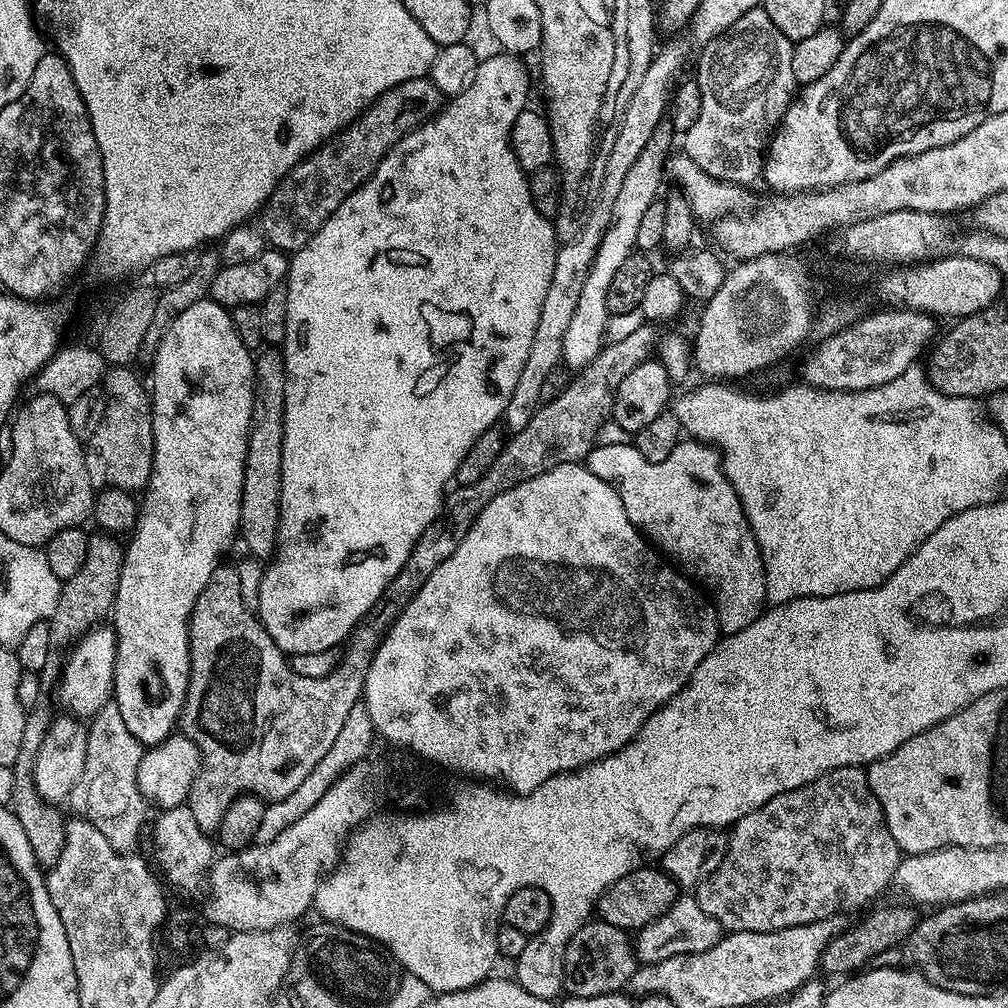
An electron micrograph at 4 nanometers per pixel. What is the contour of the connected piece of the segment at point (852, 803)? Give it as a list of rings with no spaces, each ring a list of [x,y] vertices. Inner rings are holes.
[[[860,766],[835,768],[829,772],[824,772],[818,779],[806,786],[770,798],[770,802],[766,802],[758,810],[746,814],[737,824],[731,825],[730,835],[728,836],[728,859],[722,862],[722,866],[718,866],[716,873],[705,884],[695,889],[694,897],[702,910],[710,914],[711,918],[717,919],[724,930],[734,932],[786,930],[790,926],[802,926],[815,920],[825,920],[837,915],[837,913],[848,914],[851,908],[860,908],[863,904],[870,903],[887,884],[889,886],[893,883],[901,859],[900,847],[898,842],[894,840],[894,834],[890,834],[882,806],[868,781],[867,771]]]

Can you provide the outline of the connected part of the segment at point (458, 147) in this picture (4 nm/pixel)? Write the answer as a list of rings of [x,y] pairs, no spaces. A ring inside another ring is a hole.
[[[512,54],[499,55],[481,61],[464,91],[443,105],[435,122],[417,127],[392,145],[391,153],[380,161],[376,171],[340,203],[338,210],[315,232],[310,242],[291,253],[286,277],[288,288],[286,287],[284,302],[282,345],[286,395],[278,553],[271,561],[273,564],[265,570],[264,576],[259,577],[258,601],[261,624],[286,654],[301,656],[330,652],[337,647],[335,644],[343,645],[351,637],[356,625],[379,605],[393,578],[408,561],[404,556],[408,548],[360,548],[360,528],[356,528],[360,520],[356,520],[356,516],[352,516],[352,508],[348,508],[348,496],[352,496],[352,472],[348,472],[348,468],[352,468],[352,460],[356,460],[352,444],[360,448],[360,420],[368,420],[368,416],[376,412],[376,408],[372,408],[372,400],[384,400],[384,396],[428,396],[428,388],[424,388],[424,384],[416,384],[416,388],[400,388],[400,384],[388,384],[392,392],[380,392],[380,384],[384,384],[384,380],[440,380],[440,392],[436,392],[436,396],[444,396],[444,392],[448,392],[448,396],[456,396],[456,424],[472,424],[472,436],[481,436],[508,409],[514,386],[518,386],[518,378],[522,374],[522,364],[530,354],[530,346],[538,330],[538,318],[542,318],[542,302],[546,302],[546,290],[550,290],[550,282],[554,278],[558,239],[552,229],[553,221],[531,205],[529,193],[520,182],[520,179],[525,179],[526,173],[512,149],[511,131],[518,114],[525,111],[526,104],[523,100],[528,96],[530,76],[520,76],[523,68],[516,68],[516,64],[512,64]]]

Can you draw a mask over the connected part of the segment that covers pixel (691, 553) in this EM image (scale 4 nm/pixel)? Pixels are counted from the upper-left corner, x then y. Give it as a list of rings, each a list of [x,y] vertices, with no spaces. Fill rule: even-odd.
[[[688,438],[677,444],[676,449],[662,463],[656,464],[643,456],[631,443],[600,442],[588,453],[586,467],[598,474],[602,482],[611,484],[616,489],[635,528],[639,528],[665,557],[675,561],[697,585],[706,589],[716,609],[716,621],[720,623],[720,631],[724,636],[737,636],[765,611],[768,595],[764,559],[760,557],[760,547],[752,533],[749,513],[742,506],[724,470],[721,453],[713,445]]]

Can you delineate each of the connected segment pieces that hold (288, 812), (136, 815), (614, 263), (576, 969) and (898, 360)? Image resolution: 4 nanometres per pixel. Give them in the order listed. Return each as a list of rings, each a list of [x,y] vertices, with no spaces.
[[[363,703],[356,704],[354,710],[350,710],[346,722],[342,722],[342,731],[338,733],[338,738],[334,738],[334,746],[330,746],[330,750],[326,750],[326,758],[322,758],[322,762],[318,762],[318,766],[314,766],[314,770],[310,770],[306,782],[302,782],[302,786],[298,786],[298,790],[294,790],[294,794],[290,794],[281,800],[271,801],[268,804],[266,814],[262,816],[262,826],[258,828],[255,843],[274,841],[278,834],[282,834],[282,830],[286,830],[308,810],[313,809],[315,804],[321,801],[322,796],[334,786],[334,782],[348,768],[360,760],[369,759],[371,752],[368,751],[371,750],[372,743],[377,743],[377,740],[376,728],[370,722],[370,714],[367,708],[364,707]]]
[[[115,704],[105,707],[91,721],[92,728],[88,735],[88,757],[85,762],[85,773],[82,774],[78,797],[80,804],[85,808],[85,815],[92,824],[108,838],[110,844],[118,852],[131,853],[146,822],[146,814],[150,804],[143,794],[140,781],[141,766],[143,764],[144,746],[136,740],[124,721],[120,708]]]
[[[643,154],[634,162],[634,166],[630,166],[630,174],[626,174],[626,182],[622,182],[622,194],[618,194],[616,203],[616,219],[606,230],[602,246],[598,246],[598,254],[582,286],[582,298],[578,298],[578,310],[574,310],[574,318],[570,318],[570,326],[566,330],[562,360],[569,369],[581,370],[587,367],[606,343],[604,331],[608,328],[608,312],[610,313],[608,291],[614,280],[614,274],[618,272],[618,266],[622,266],[622,262],[633,255],[637,247],[636,231],[642,220],[642,214],[646,213],[646,208],[651,203],[658,200],[661,195],[660,183],[663,180],[666,180],[665,157]]]
[[[589,921],[572,936],[566,950],[566,967],[571,995],[598,997],[606,993],[620,992],[627,987],[638,967],[631,935],[625,929],[610,926],[604,921]]]
[[[903,306],[897,307],[895,310],[884,310],[888,312],[876,312],[873,316],[868,316],[857,319],[852,327],[845,328],[843,332],[834,333],[833,336],[826,337],[819,341],[817,348],[813,350],[812,357],[804,364],[804,380],[803,383],[809,388],[822,388],[825,392],[834,392],[837,390],[843,390],[846,392],[865,392],[868,388],[877,388],[883,384],[889,384],[894,378],[898,378],[907,368],[913,367],[917,363],[916,358],[919,356],[920,351],[924,347],[929,347],[928,339],[936,332],[937,321],[933,317],[929,316],[926,312],[913,312]]]

